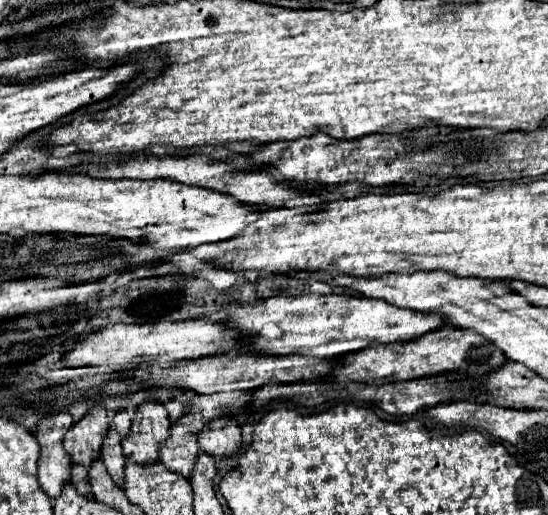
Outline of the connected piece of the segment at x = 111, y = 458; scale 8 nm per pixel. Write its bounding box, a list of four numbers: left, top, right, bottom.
[101,428,125,488]

